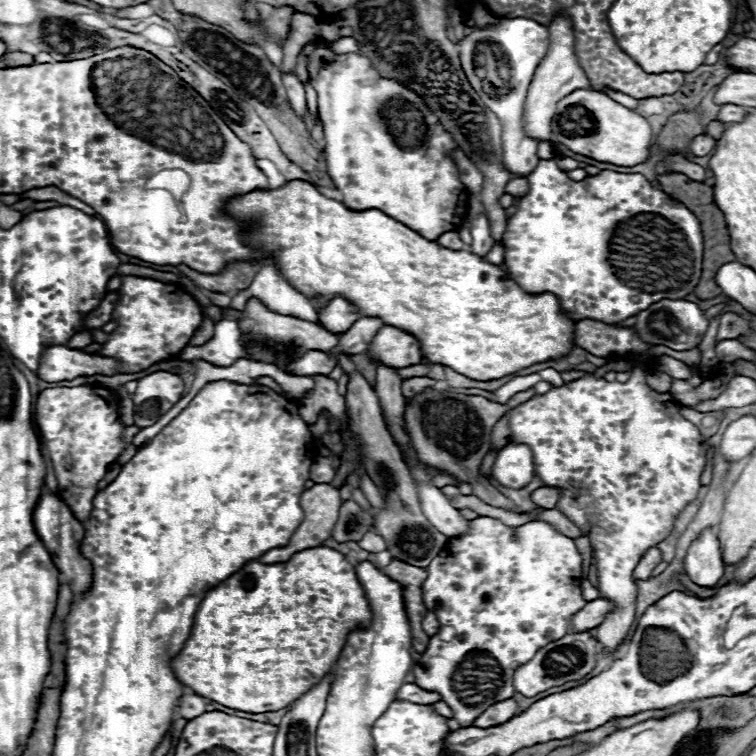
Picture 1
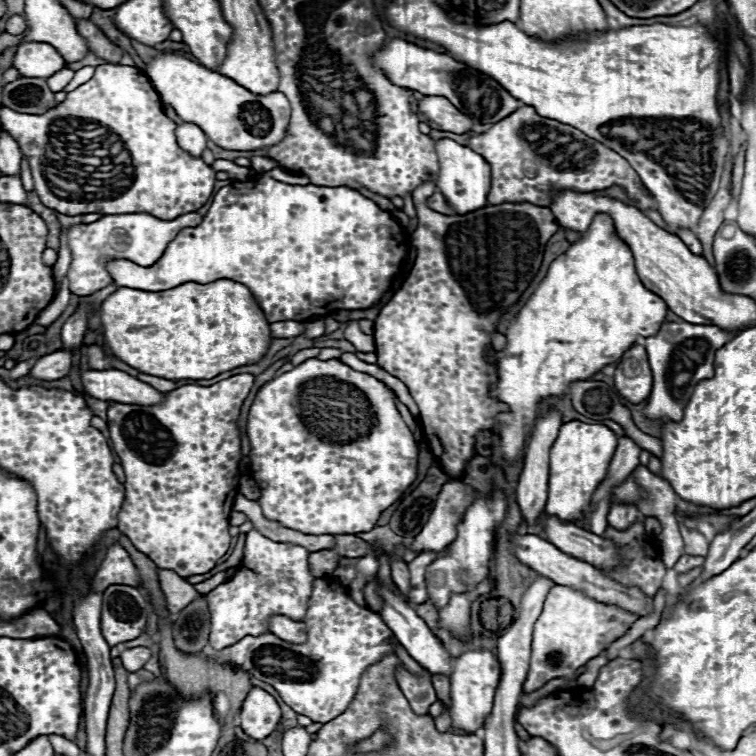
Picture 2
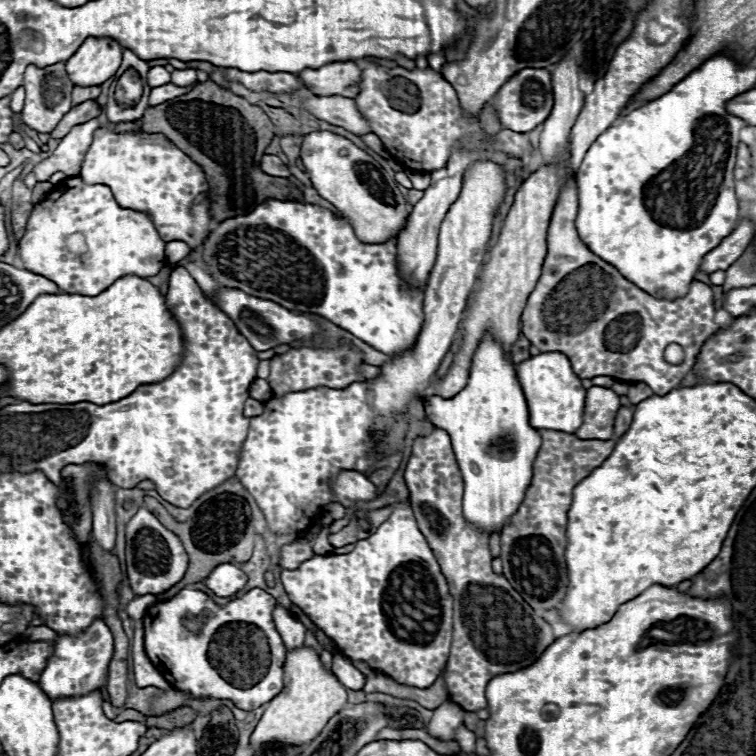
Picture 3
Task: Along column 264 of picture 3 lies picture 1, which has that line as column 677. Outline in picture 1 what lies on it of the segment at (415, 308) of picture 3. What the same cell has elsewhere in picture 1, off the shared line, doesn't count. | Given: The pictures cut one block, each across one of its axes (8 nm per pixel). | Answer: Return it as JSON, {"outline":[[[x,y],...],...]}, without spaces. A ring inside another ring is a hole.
{"outline":[[[540,160],[526,180],[530,182],[530,192],[520,200],[502,236],[510,278],[524,292],[554,294],[562,312],[574,322],[592,318],[614,324],[636,316],[658,300],[686,298],[698,286],[704,256],[700,222],[682,202],[654,188],[642,174],[602,170],[598,176],[574,182],[558,168],[556,160]]]}

